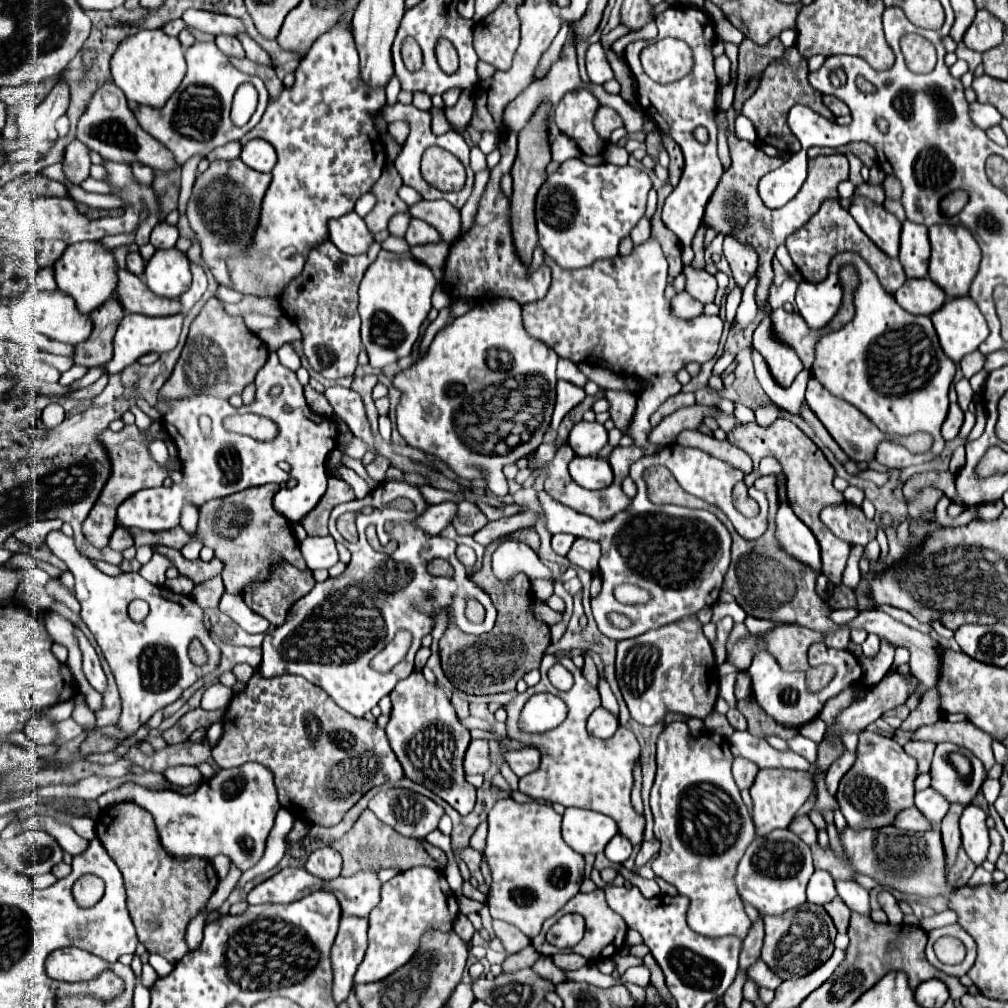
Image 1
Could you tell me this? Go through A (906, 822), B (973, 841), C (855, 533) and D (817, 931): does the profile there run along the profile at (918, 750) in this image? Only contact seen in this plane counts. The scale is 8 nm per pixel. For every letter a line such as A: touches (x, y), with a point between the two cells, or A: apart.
A: apart
B: apart
C: apart
D: apart

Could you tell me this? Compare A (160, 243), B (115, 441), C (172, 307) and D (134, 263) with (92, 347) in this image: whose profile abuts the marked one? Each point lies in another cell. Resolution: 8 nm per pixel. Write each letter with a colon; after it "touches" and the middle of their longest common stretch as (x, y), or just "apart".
A: apart
B: apart
C: touches (120, 304)
D: apart

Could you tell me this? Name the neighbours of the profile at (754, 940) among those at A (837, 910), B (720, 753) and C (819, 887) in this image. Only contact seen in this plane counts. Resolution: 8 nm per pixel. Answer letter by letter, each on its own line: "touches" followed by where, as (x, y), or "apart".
A: apart
B: touches (748, 933)
C: apart

